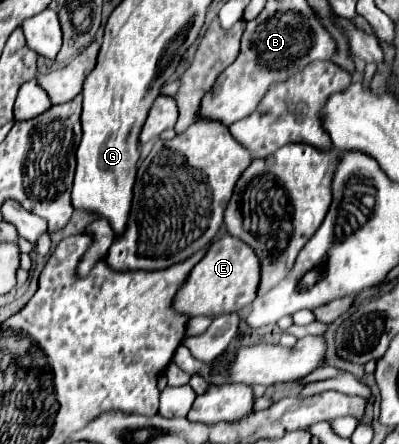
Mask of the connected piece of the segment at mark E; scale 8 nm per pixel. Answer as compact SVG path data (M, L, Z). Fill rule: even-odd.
M225 233L221 239L213 241L205 253L205 257L191 269L183 285L173 297L173 309L177 313L195 317L219 317L233 311L239 311L241 307L249 305L257 295L257 283L259 283L259 259L255 253L251 253L249 245L243 245L243 241L231 237Z

